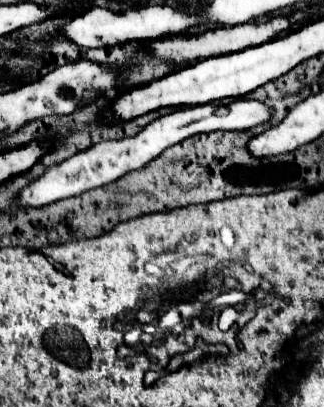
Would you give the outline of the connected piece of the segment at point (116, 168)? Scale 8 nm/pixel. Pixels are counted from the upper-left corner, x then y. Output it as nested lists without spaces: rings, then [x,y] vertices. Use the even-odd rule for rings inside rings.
[[[237,99],[229,105],[205,103],[205,105],[193,105],[189,109],[175,111],[171,115],[155,119],[135,137],[127,137],[121,141],[101,141],[101,143],[91,145],[89,149],[73,155],[71,159],[67,159],[63,163],[49,167],[49,173],[45,173],[45,177],[39,177],[37,181],[33,181],[33,185],[27,185],[25,189],[21,189],[21,201],[25,201],[25,205],[35,205],[35,203],[45,205],[45,203],[53,203],[59,199],[81,195],[89,189],[109,185],[133,169],[141,169],[141,165],[147,165],[153,157],[161,155],[165,149],[181,143],[187,137],[193,137],[199,133],[211,133],[211,131],[219,131],[219,129],[245,131],[245,129],[257,127],[257,125],[269,123],[273,119],[273,115],[275,115],[275,111],[271,107],[267,107],[261,101],[249,101],[249,99]]]

